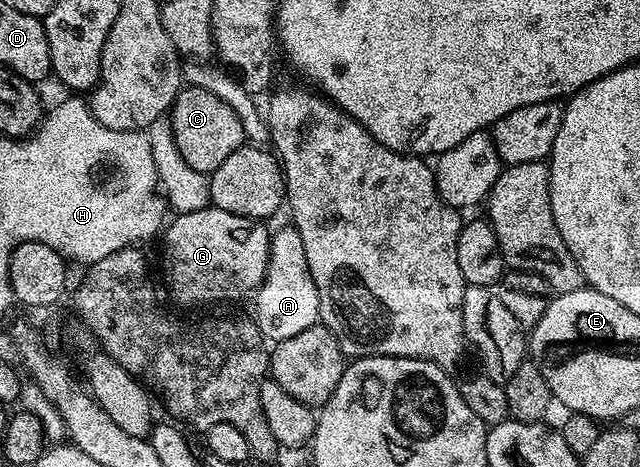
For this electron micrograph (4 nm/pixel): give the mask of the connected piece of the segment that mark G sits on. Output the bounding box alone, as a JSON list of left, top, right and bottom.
[162,208,272,306]

